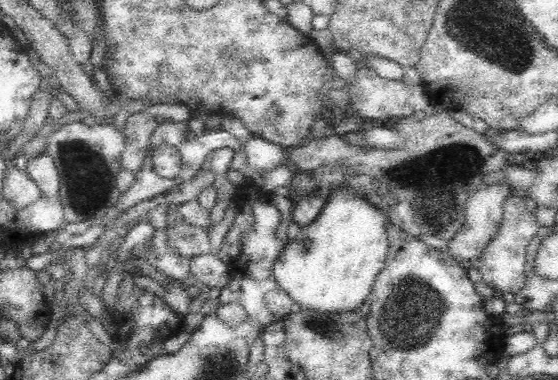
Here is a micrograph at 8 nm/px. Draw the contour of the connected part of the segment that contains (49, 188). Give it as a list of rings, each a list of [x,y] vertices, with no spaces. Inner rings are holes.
[[[41,152],[41,156],[29,160],[27,172],[39,184],[43,196],[59,196],[59,184],[61,184],[59,168],[47,152]]]

